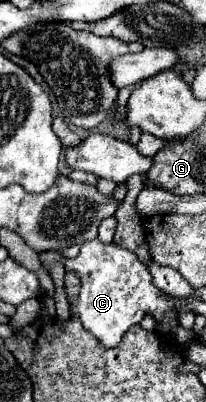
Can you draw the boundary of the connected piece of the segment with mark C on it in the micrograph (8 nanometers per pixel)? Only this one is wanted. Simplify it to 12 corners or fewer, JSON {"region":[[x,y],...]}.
{"region":[[98,238],[66,270],[82,282],[72,312],[118,346],[144,314],[172,308],[138,256]]}

